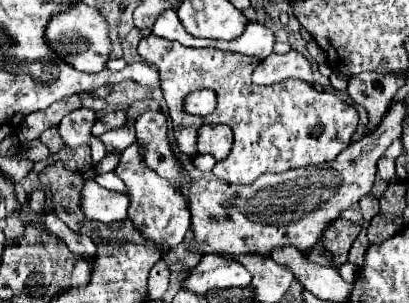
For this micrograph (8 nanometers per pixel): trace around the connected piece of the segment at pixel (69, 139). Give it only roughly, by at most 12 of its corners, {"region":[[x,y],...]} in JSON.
{"region":[[79,108],[61,120],[59,134],[71,148],[95,144],[95,112]]}

